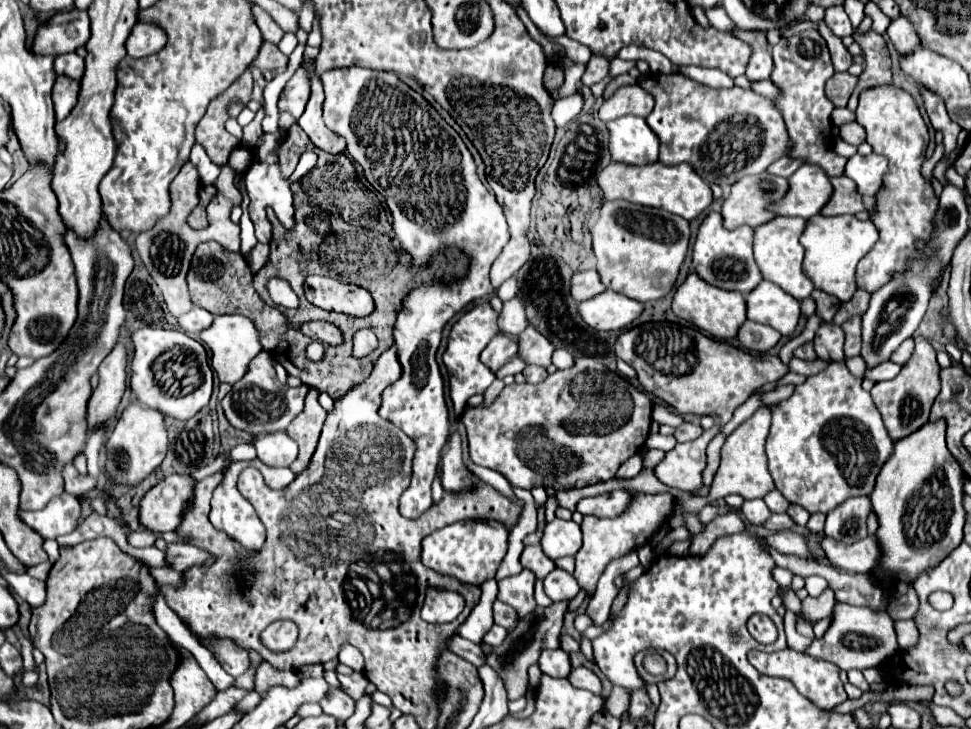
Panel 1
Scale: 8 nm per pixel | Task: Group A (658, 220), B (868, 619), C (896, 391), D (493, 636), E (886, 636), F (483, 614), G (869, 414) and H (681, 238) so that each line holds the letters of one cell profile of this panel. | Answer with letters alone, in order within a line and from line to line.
A H
B E
C
D
F
G

